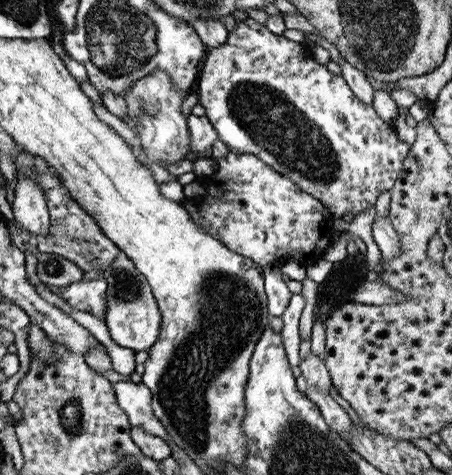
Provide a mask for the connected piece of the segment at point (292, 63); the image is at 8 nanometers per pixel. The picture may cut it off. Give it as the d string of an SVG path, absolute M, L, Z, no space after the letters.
M254 18L236 20L226 42L206 50L194 90L218 140L228 146L230 154L258 156L270 168L296 182L304 194L320 200L334 218L342 218L346 212L356 216L376 206L382 192L390 192L398 182L410 152L410 146L398 140L394 122L386 124L378 118L374 104L366 106L352 94L342 76L334 76L324 66L316 64L310 48L270 32Z

